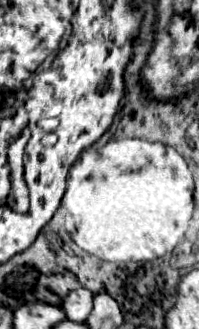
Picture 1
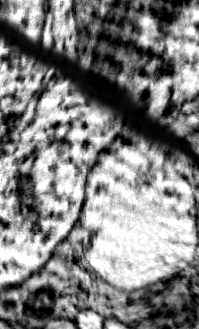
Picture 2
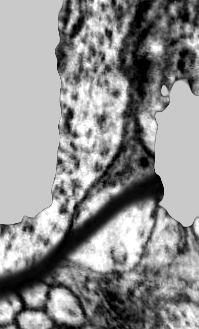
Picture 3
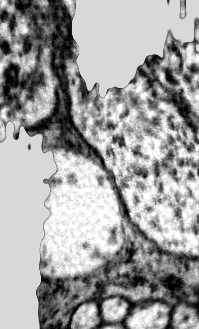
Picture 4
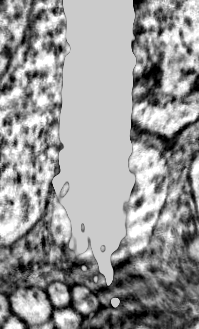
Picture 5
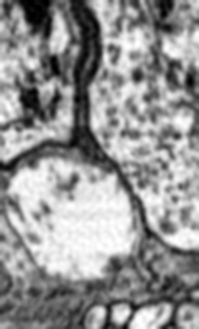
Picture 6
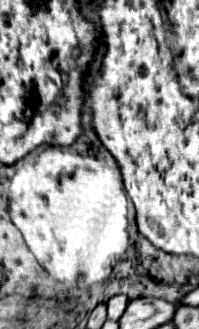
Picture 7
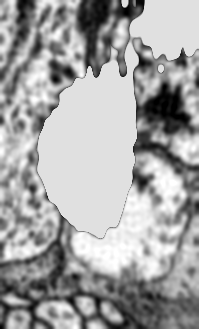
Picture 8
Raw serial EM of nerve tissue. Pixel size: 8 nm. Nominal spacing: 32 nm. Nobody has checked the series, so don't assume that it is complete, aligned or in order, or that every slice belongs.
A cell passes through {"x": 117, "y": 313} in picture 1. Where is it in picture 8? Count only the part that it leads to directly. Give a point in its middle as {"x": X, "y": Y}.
{"x": 111, "y": 313}

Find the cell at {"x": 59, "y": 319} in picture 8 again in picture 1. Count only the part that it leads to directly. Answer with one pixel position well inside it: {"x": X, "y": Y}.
{"x": 32, "y": 320}

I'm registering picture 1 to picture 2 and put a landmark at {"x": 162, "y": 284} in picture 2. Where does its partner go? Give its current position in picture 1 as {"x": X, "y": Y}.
{"x": 137, "y": 268}

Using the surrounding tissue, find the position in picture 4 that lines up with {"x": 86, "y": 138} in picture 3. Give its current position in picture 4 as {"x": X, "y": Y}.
{"x": 99, "y": 104}

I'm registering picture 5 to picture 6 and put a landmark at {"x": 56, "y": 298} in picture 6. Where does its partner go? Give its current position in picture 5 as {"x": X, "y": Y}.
{"x": 129, "y": 276}

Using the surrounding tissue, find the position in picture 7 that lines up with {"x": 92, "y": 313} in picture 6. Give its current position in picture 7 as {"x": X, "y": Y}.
{"x": 95, "y": 317}

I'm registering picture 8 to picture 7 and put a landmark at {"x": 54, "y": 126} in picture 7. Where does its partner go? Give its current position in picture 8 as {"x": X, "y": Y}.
{"x": 141, "y": 126}

